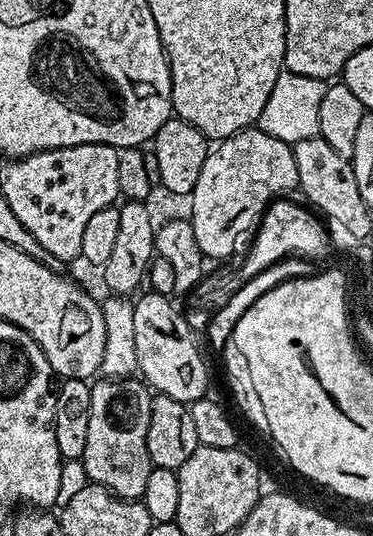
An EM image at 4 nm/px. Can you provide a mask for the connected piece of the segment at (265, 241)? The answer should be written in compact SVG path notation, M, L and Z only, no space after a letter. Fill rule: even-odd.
M275 201L268 206L263 212L258 224L260 243L255 243L251 247L251 252L247 255L247 260L240 267L227 267L231 265L223 265L220 271L204 274L203 280L189 292L191 303L199 311L207 311L213 313L217 309L221 309L221 305L226 305L233 297L233 293L237 293L237 289L241 289L241 285L245 285L245 281L249 281L253 277L257 277L269 267L274 267L277 263L282 263L285 257L298 257L308 261L319 261L319 258L327 251L327 243L329 244L329 232L321 222L318 214L312 213L306 206L298 207L295 203L283 203L287 201Z

